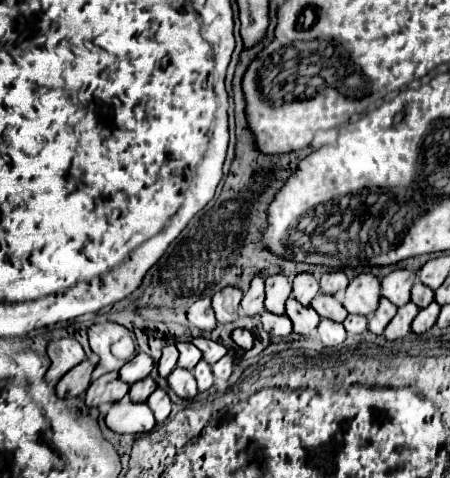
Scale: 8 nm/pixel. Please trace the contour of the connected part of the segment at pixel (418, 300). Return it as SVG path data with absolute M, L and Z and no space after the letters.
M416 282L412 288L412 298L410 298L418 308L426 308L434 300L434 290L424 286L422 282Z

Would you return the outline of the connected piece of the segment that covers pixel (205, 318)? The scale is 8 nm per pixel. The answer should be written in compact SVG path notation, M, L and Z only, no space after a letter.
M202 298L198 302L194 302L188 308L188 320L192 326L200 328L202 332L212 332L216 328L216 318L212 314L212 306L210 306L210 298Z

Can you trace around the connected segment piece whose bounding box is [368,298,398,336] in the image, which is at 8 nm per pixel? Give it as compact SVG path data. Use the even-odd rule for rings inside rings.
M382 298L378 310L376 310L376 312L372 314L372 318L368 320L368 328L370 328L370 332L380 336L382 330L388 326L388 322L396 316L396 312L398 312L398 308L392 306L392 302L388 302L386 298Z

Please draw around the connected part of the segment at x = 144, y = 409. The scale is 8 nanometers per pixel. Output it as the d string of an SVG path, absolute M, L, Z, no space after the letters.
M128 396L112 404L106 426L118 434L144 434L154 428L154 414L146 404L136 404Z

